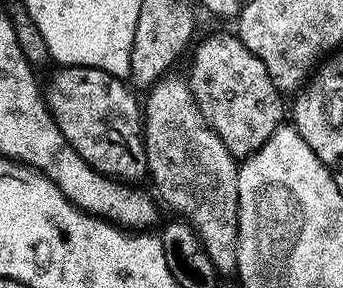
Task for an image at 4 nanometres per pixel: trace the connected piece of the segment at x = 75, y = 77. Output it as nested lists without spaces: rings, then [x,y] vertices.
[[[78,64],[56,70],[49,85],[46,83],[43,88],[45,105],[75,154],[104,176],[126,182],[144,181],[149,167],[138,93],[122,77],[113,76],[107,70]]]

